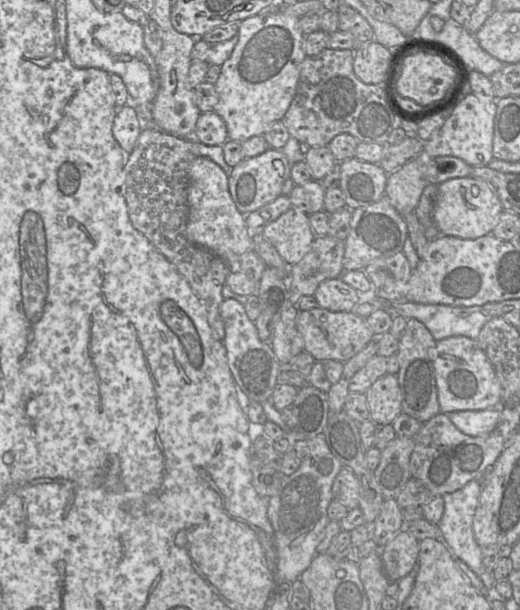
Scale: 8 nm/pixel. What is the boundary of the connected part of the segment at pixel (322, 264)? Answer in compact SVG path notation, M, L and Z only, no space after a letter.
M329 234L316 237L309 251L296 264L289 267L288 283L290 301L292 305L298 304L304 296L314 296L321 282L340 277L344 272L343 257L345 253L345 241L334 238Z

